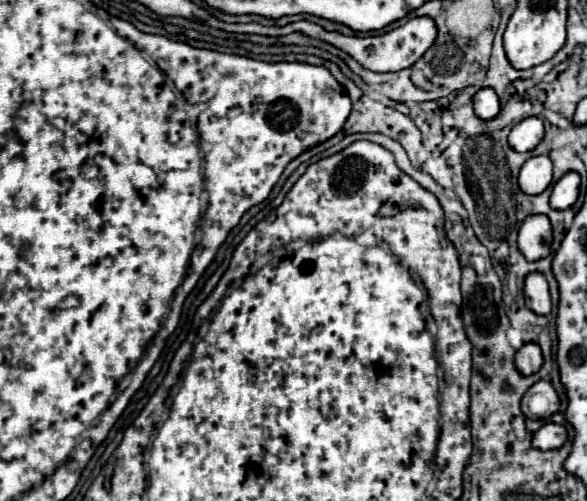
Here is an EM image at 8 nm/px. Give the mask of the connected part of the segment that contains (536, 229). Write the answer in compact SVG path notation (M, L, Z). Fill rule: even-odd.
M533 214L525 218L519 230L519 250L529 262L545 258L549 254L551 240L551 222L545 214Z

